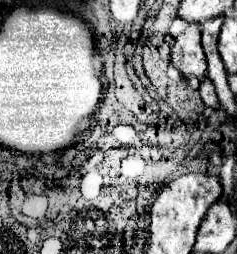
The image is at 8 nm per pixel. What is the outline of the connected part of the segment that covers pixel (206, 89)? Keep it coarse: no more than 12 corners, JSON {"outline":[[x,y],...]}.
{"outline":[[205,76],[199,96],[209,108],[219,108],[215,86]]}

